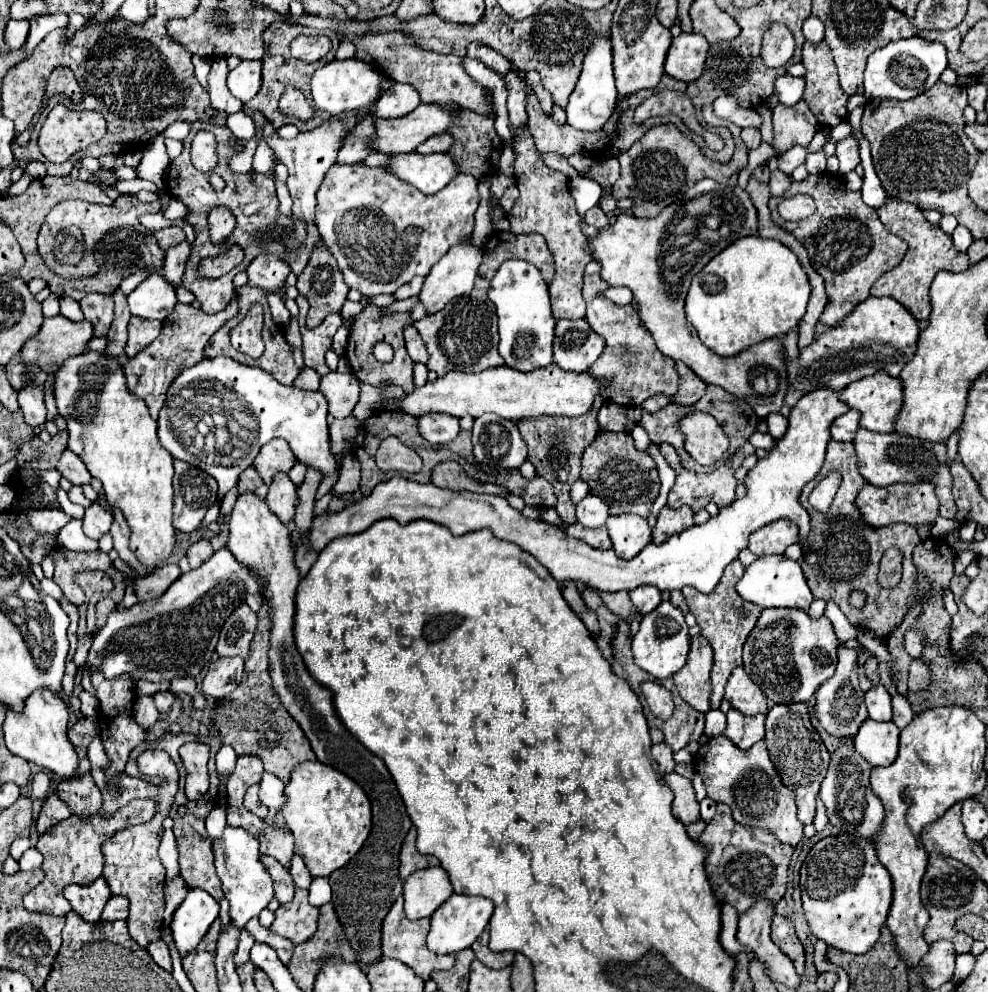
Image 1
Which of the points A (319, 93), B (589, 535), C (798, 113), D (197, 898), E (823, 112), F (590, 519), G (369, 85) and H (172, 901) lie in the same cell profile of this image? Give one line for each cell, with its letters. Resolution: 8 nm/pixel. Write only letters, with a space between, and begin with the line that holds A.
A G
B
C
D
E
F
H

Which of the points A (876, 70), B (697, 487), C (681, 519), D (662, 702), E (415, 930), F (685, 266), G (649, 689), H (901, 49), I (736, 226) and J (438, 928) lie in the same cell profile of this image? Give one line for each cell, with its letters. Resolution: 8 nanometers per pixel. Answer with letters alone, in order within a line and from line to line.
A H
B
C
D G
E
F I
J

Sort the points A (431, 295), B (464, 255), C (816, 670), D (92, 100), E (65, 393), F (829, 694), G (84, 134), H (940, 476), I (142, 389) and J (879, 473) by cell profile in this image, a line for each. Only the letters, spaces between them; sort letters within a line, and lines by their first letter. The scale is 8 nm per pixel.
A B
C
D
E
F
G
H J
I

